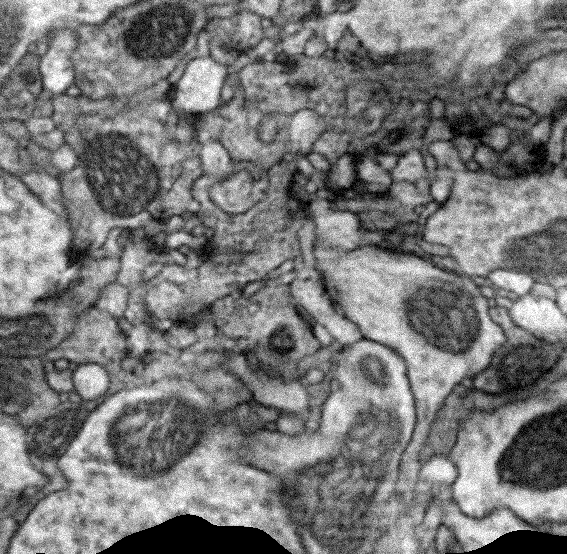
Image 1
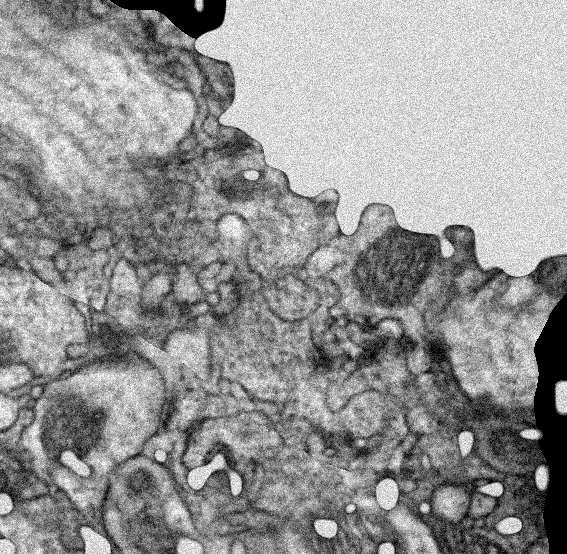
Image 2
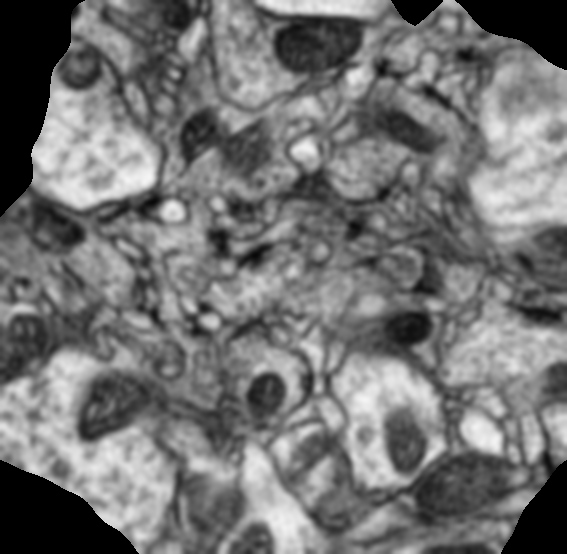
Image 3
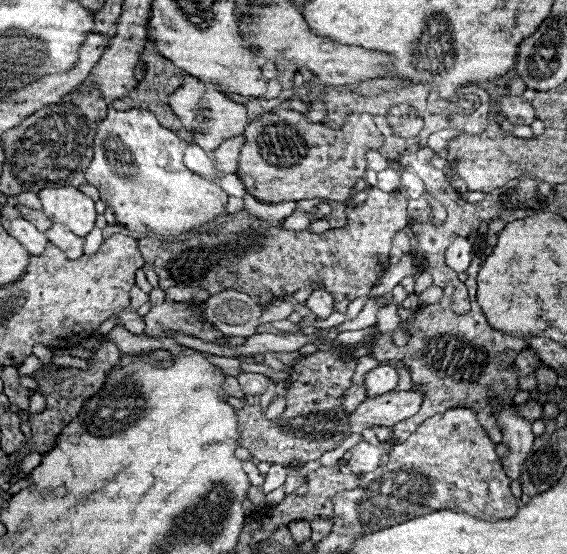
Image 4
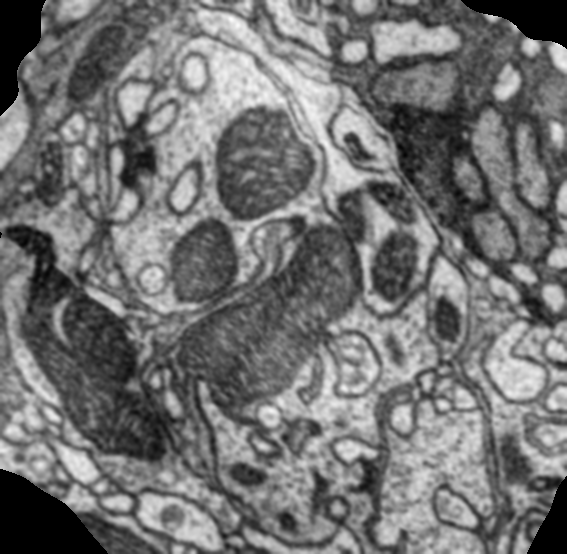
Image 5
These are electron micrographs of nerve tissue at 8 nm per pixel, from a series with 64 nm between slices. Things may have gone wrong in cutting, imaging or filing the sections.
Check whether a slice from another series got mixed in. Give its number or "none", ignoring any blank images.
5

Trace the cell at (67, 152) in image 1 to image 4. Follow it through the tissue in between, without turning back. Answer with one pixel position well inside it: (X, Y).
(526, 361)

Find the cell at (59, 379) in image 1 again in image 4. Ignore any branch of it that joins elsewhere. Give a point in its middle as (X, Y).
(518, 110)

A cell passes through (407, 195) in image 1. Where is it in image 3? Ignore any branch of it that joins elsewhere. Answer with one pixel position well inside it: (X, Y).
(433, 305)

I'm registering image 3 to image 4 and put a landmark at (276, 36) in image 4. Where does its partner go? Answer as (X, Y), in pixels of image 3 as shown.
(208, 486)

